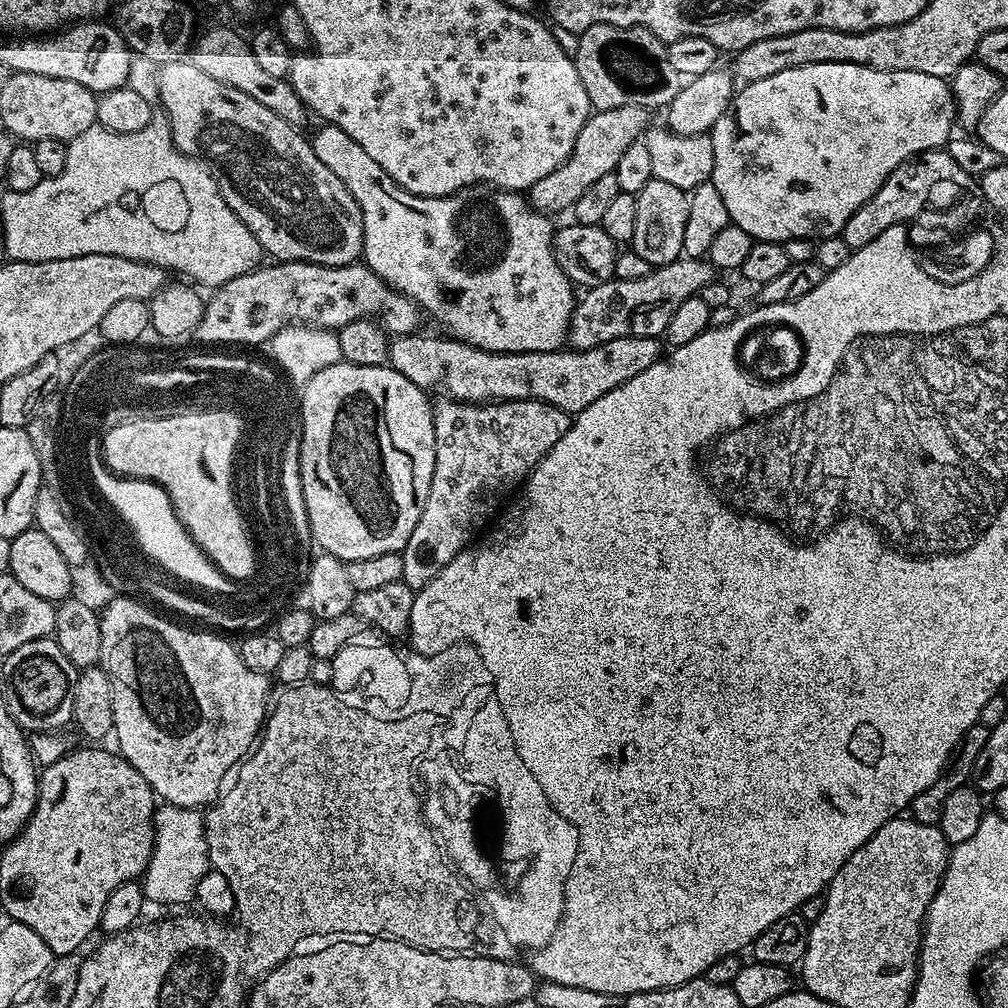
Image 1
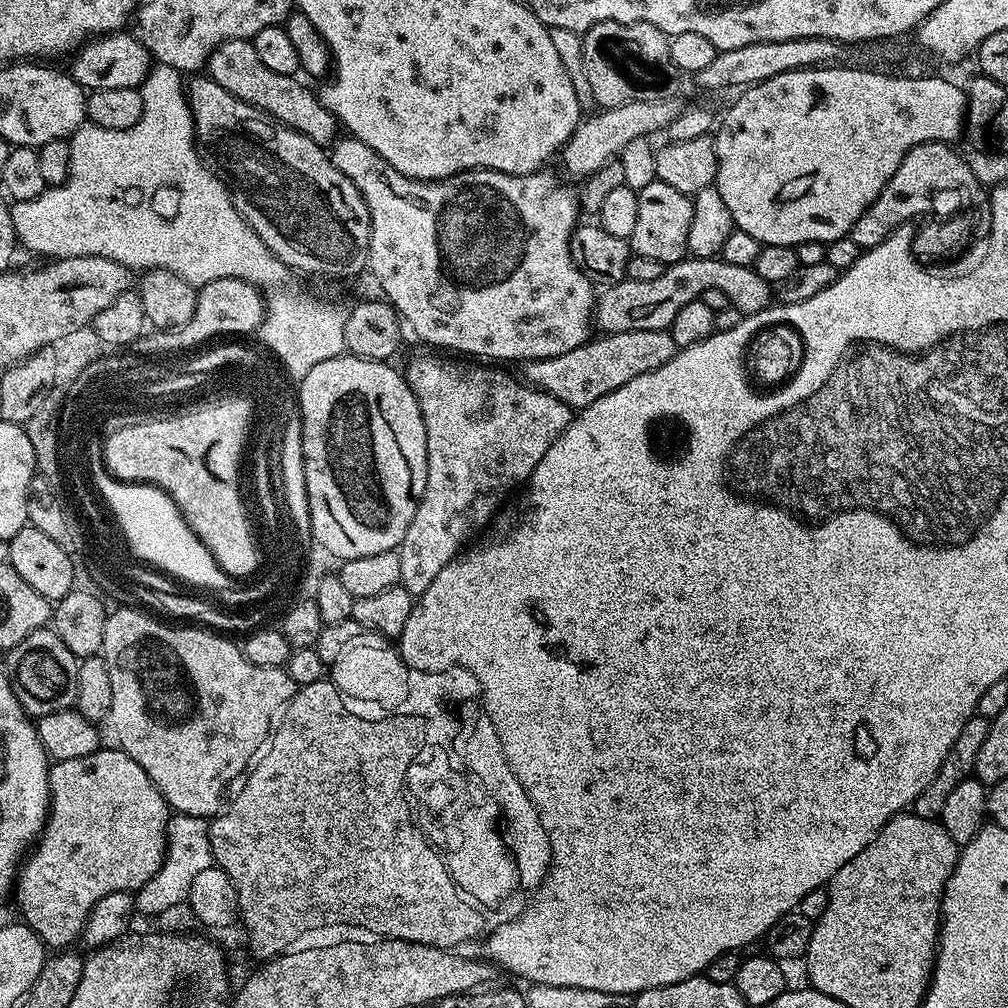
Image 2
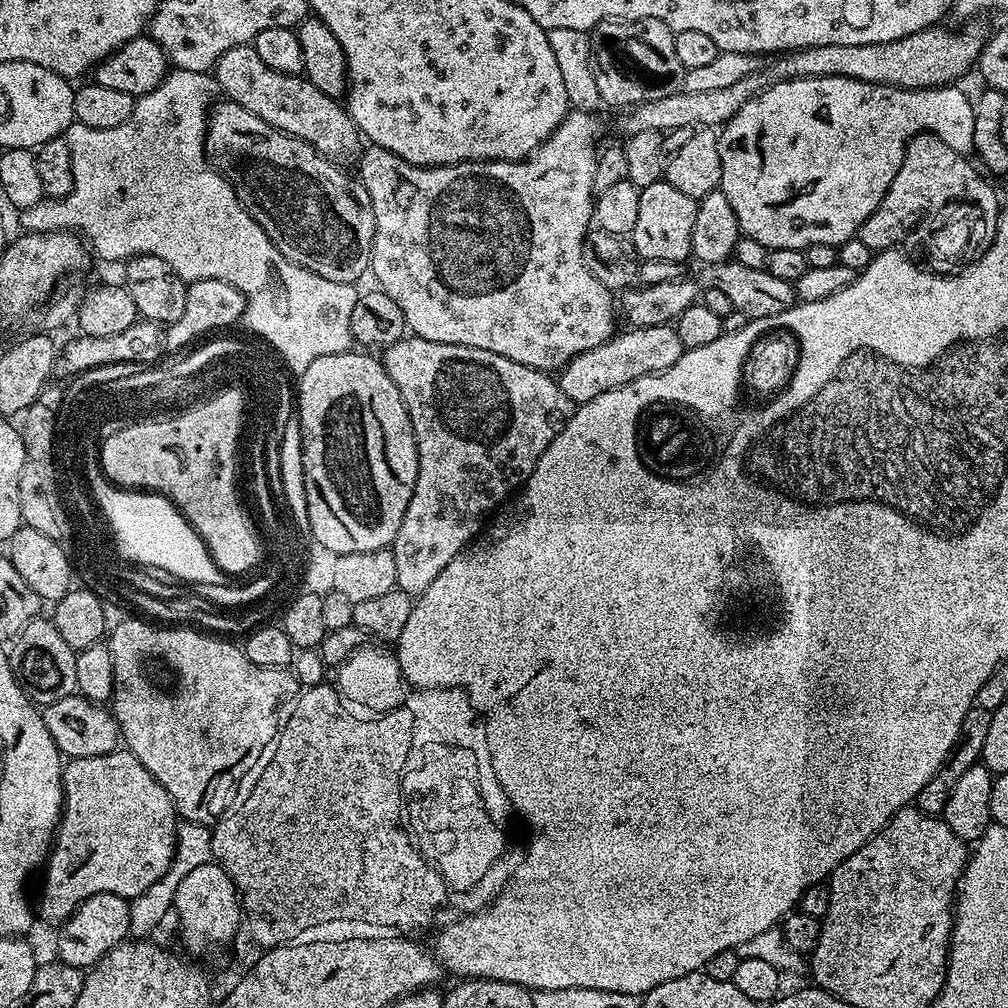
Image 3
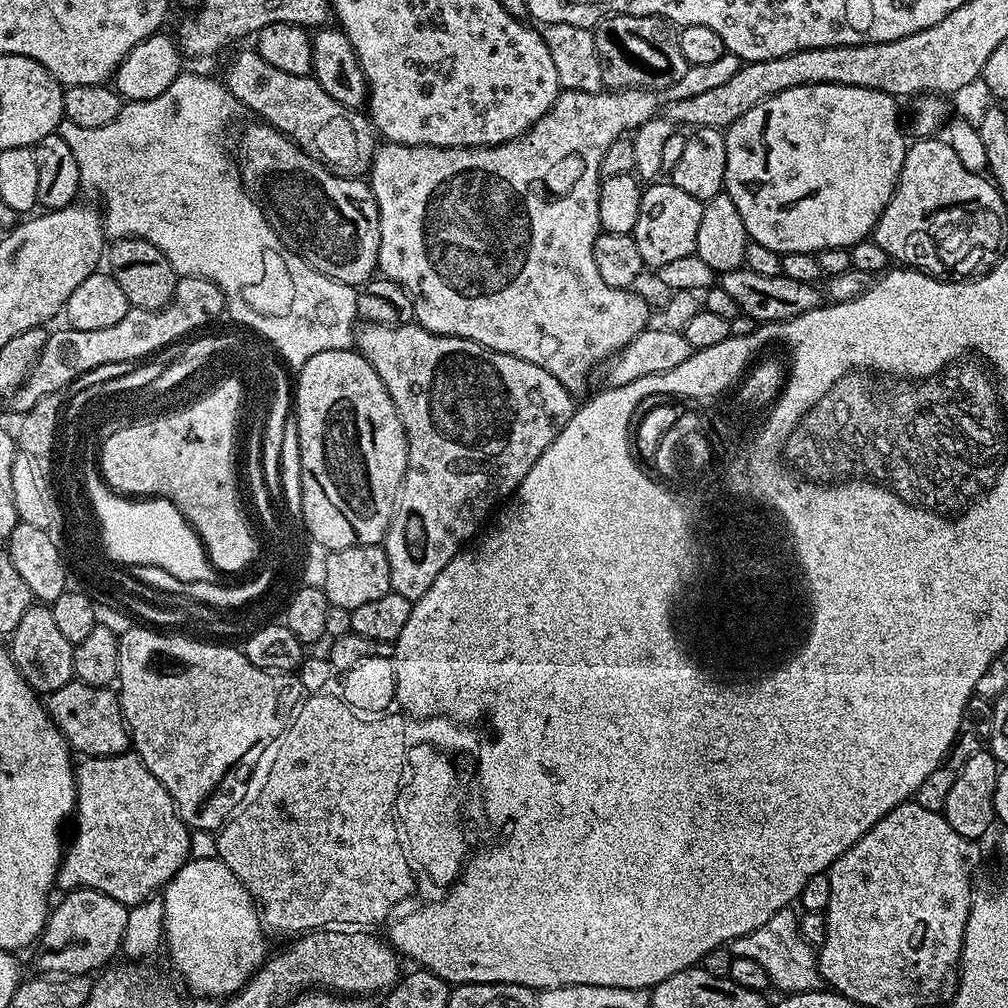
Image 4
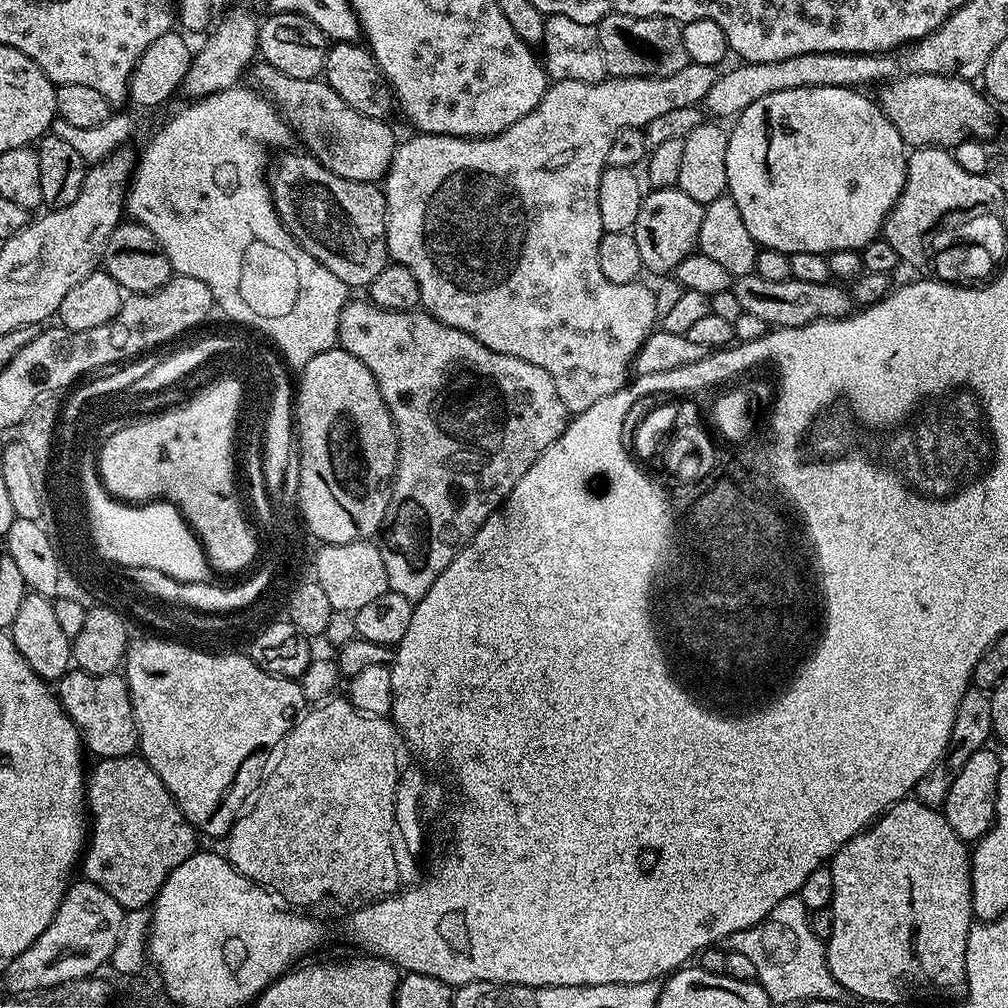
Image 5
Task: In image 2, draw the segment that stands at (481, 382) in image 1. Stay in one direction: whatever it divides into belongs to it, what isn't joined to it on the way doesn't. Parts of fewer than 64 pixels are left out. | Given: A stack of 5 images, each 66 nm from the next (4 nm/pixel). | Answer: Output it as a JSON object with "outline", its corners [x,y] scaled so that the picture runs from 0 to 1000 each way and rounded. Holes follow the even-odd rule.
{"outline":[[[661,327],[604,329],[584,335],[577,343],[565,347],[565,351],[523,358],[519,362],[518,373],[529,385],[536,385],[550,395],[562,399],[563,405],[574,407],[613,387],[613,383],[621,383],[621,379],[633,375],[633,371],[641,371],[653,367],[653,363],[661,363],[661,359],[665,359],[672,348],[669,335]]]}

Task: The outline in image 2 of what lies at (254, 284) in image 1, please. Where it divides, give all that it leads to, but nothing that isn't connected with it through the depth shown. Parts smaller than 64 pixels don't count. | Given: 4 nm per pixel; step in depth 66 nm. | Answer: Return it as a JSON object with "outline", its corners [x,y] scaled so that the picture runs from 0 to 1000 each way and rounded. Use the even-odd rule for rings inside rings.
{"outline":[[[216,276],[195,289],[192,312],[188,319],[174,327],[152,328],[152,333],[144,331],[139,334],[137,345],[147,349],[143,351],[175,351],[178,345],[194,347],[202,343],[197,341],[202,341],[213,333],[234,333],[237,329],[253,330],[261,321],[263,313],[264,298],[254,283],[236,276]]]}

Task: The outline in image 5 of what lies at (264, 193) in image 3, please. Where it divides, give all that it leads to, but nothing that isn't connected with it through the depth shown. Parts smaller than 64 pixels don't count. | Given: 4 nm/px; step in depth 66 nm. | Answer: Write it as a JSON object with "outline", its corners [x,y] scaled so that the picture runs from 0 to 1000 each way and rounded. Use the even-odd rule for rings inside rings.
{"outline":[[[309,153],[301,154],[282,155],[271,171],[269,168],[270,203],[274,206],[278,219],[282,221],[282,227],[290,233],[301,250],[311,254],[321,265],[321,269],[331,272],[331,276],[339,276],[346,287],[360,287],[369,282],[371,276],[375,276],[375,272],[379,272],[381,265],[387,261],[380,189],[372,182],[364,183],[339,177],[315,162]]]}

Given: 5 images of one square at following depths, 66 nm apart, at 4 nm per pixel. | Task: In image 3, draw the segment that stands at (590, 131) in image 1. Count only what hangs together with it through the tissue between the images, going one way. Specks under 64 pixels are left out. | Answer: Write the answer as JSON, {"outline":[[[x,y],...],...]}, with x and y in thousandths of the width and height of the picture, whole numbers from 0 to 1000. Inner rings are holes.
{"outline":[[[956,22],[949,32],[943,32],[938,26],[926,26],[903,34],[887,42],[860,44],[859,46],[804,46],[793,48],[791,52],[773,55],[766,64],[755,66],[753,71],[735,77],[716,89],[699,89],[695,91],[673,90],[661,93],[661,97],[649,97],[649,101],[632,103],[622,112],[615,127],[619,133],[628,135],[637,129],[649,129],[661,132],[674,127],[693,129],[696,127],[713,128],[721,123],[728,113],[744,97],[752,94],[757,87],[764,86],[777,79],[792,77],[819,77],[834,75],[847,77],[864,83],[878,83],[888,87],[935,87],[949,82],[951,75],[969,66],[972,51],[976,48],[978,31],[972,22]]]}

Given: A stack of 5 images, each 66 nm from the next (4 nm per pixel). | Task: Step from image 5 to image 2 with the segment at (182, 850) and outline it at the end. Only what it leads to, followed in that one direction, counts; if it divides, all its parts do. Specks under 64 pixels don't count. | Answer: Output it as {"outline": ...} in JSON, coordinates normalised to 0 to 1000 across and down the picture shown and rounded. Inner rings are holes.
{"outline":[[[100,740],[84,750],[55,755],[49,761],[48,813],[26,855],[21,856],[14,874],[19,912],[36,924],[52,942],[66,941],[74,933],[80,932],[92,899],[105,891],[105,887],[138,885],[153,867],[157,867],[163,854],[169,813],[163,789],[133,752],[119,745],[118,741],[110,741]]]}

